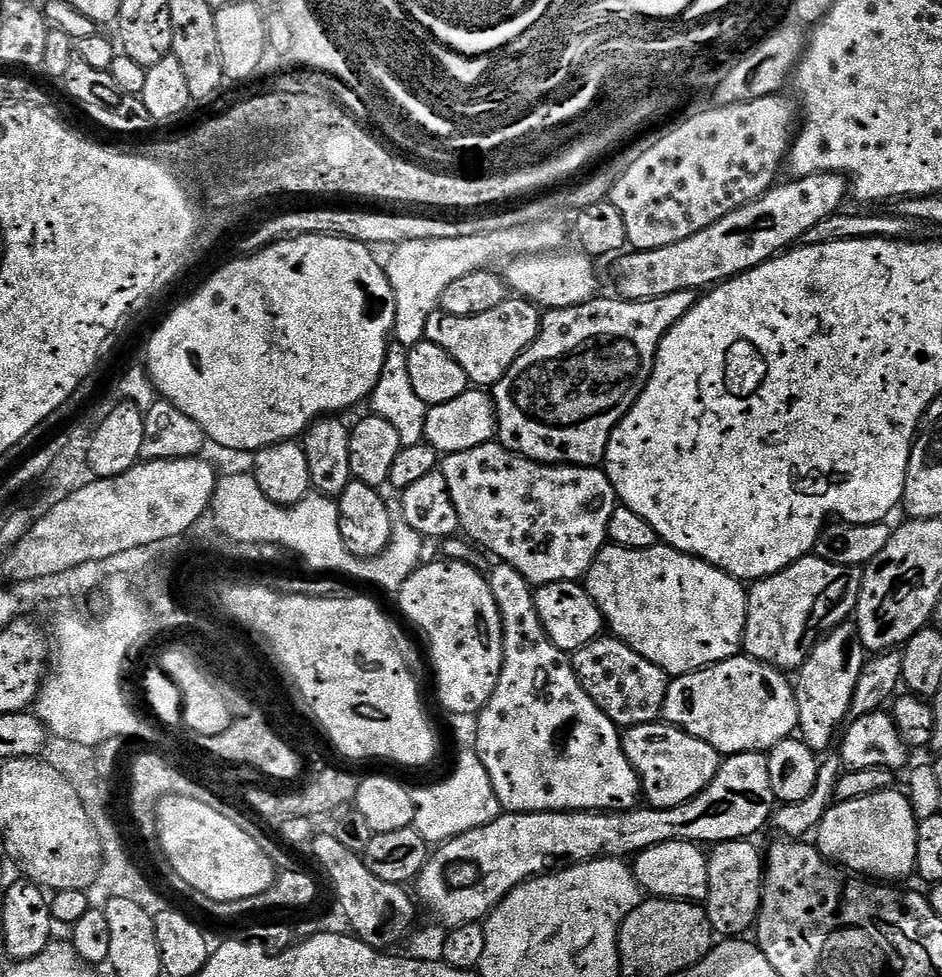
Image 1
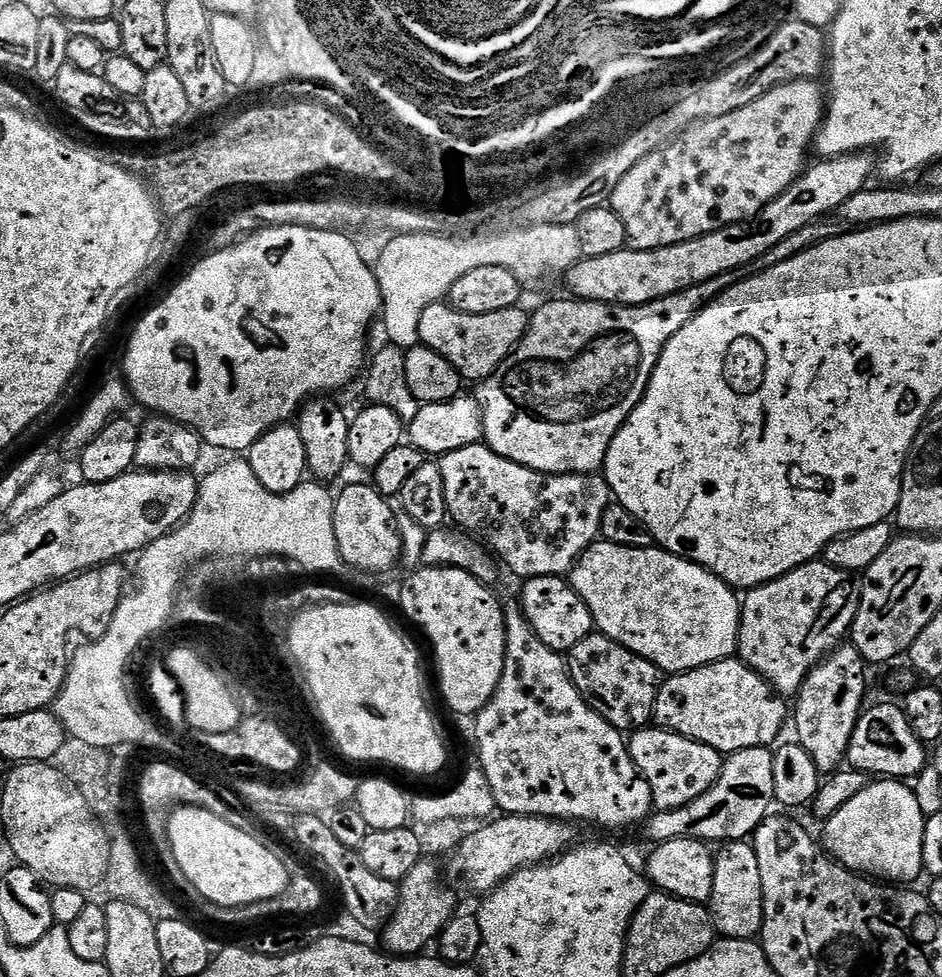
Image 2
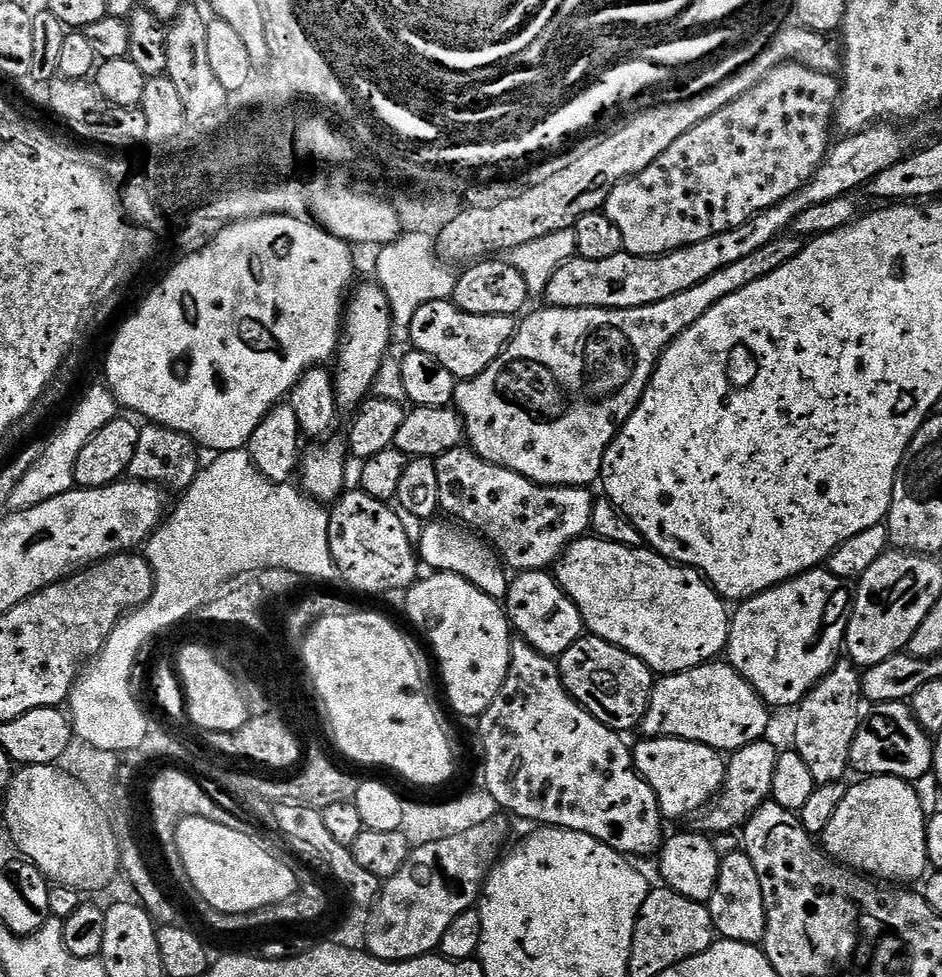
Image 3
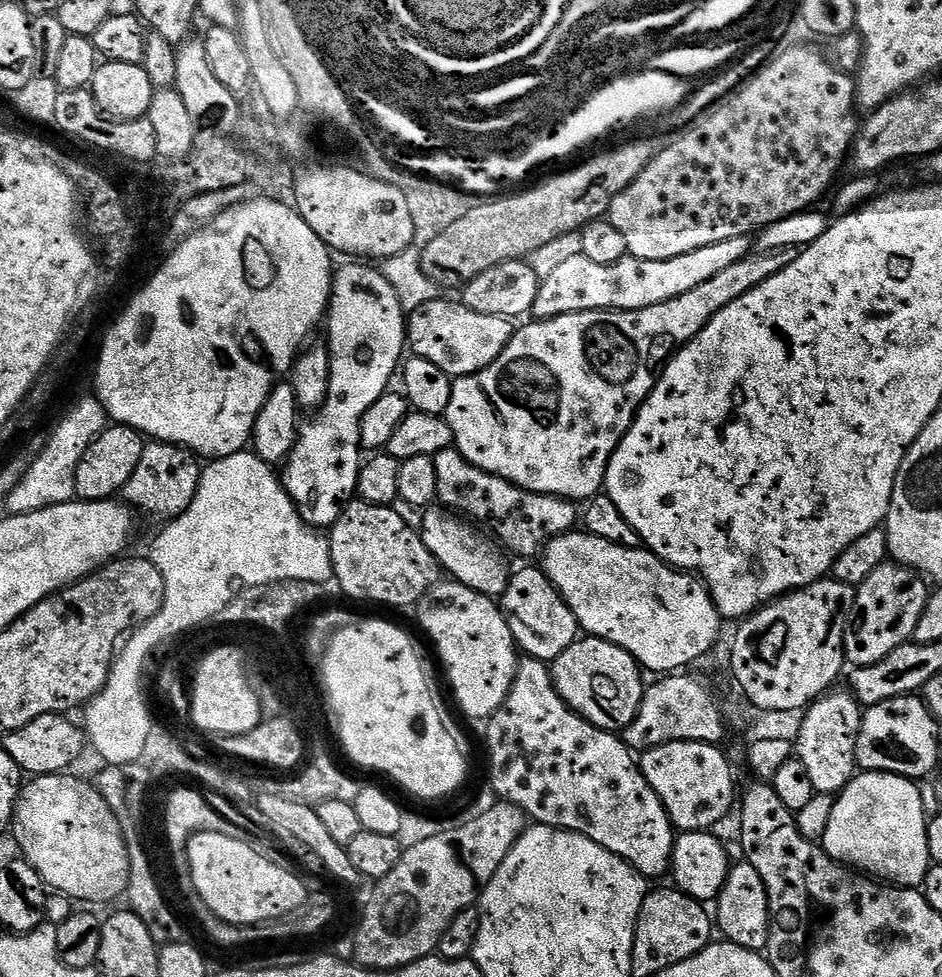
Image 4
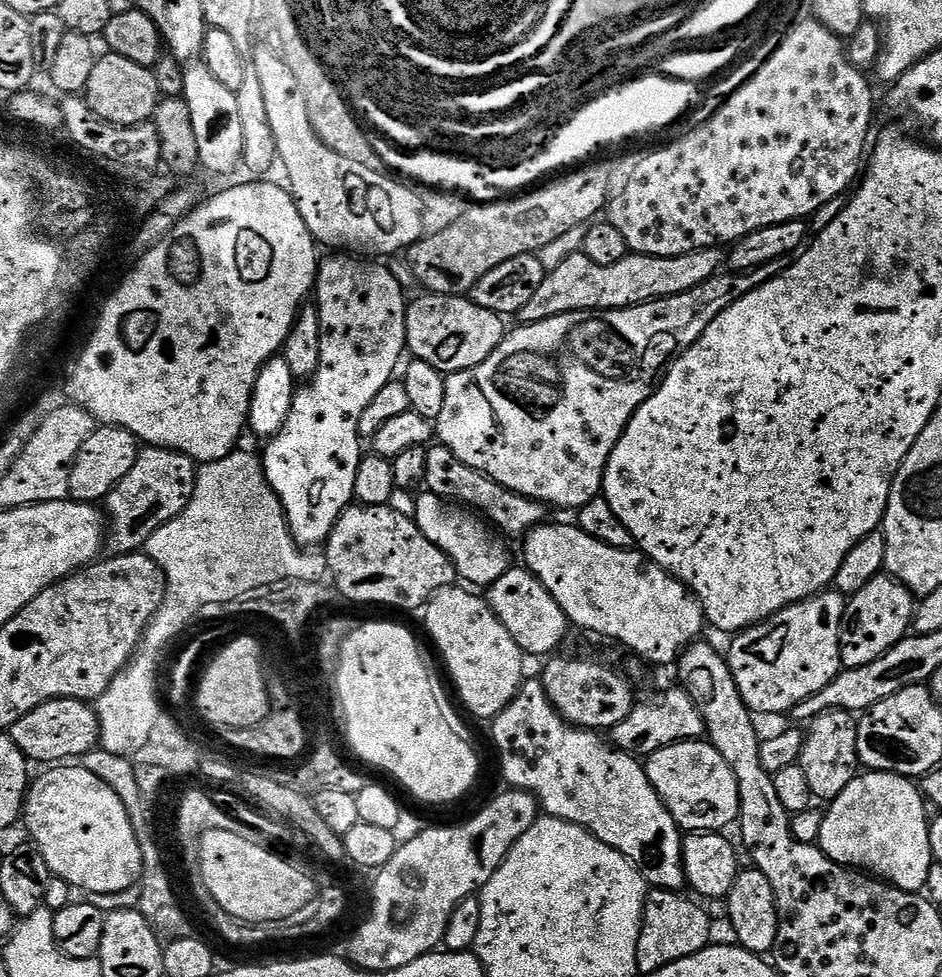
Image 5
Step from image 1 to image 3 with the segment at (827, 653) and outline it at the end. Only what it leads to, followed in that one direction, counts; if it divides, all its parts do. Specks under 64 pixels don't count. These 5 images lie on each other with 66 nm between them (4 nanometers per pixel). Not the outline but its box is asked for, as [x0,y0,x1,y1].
[792,662,862,786]

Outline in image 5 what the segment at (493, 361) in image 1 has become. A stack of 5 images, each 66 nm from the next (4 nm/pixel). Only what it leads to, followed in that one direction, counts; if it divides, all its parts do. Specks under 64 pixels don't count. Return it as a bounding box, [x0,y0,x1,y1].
[404,294,505,373]

